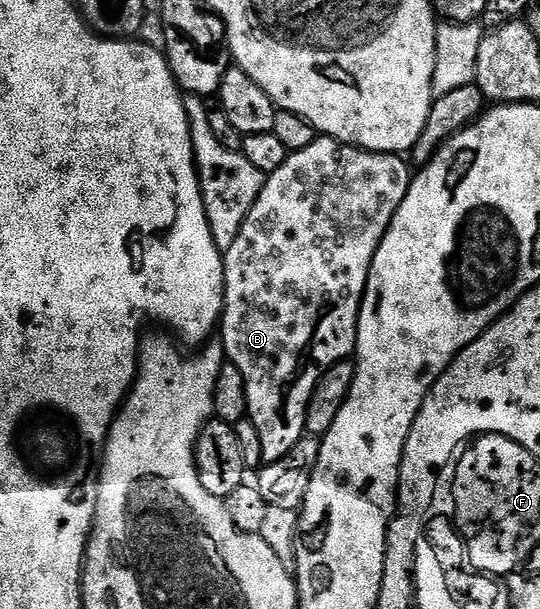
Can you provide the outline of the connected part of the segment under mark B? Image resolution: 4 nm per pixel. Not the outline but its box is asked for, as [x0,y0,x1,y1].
[221,138,412,464]

